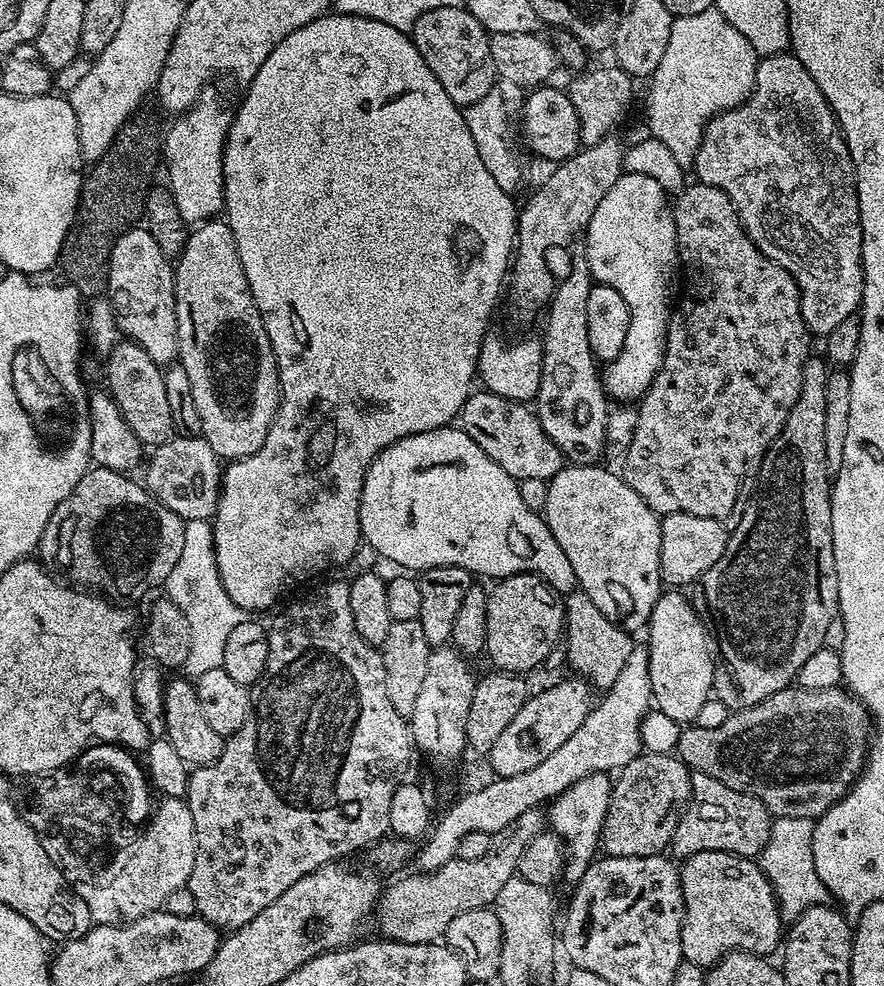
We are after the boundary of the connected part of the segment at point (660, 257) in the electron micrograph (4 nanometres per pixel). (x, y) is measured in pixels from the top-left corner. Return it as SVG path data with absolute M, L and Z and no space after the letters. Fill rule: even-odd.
M624 172L618 182L614 182L614 186L606 190L606 198L598 202L598 210L594 210L594 218L590 218L586 229L588 269L592 271L593 281L618 290L618 294L626 298L626 306L630 310L630 330L626 330L626 346L622 346L622 354L618 354L618 358L607 361L602 368L604 391L616 402L639 401L652 385L652 379L656 377L656 371L664 357L668 318L674 307L672 271L677 271L678 268L672 209L669 193L664 192L662 186L654 182L654 178L646 178L646 174Z

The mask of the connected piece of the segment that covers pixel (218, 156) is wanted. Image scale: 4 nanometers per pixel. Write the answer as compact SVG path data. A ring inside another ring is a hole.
M201 99L187 114L181 115L168 132L168 180L182 218L207 222L221 215L224 206L224 143L228 137L230 112L216 100Z

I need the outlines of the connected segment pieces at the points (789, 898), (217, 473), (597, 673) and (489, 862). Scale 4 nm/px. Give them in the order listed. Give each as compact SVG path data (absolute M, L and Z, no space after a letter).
M781 816L773 819L772 837L760 851L758 863L764 871L765 878L771 882L772 889L776 892L776 901L780 904L781 917L801 916L805 908L823 904L829 899L828 889L824 887L822 878L818 878L818 870L814 870L813 827L813 821L806 818Z
M173 435L164 444L157 444L151 449L152 457L147 457L146 467L143 469L142 483L145 488L151 492L152 497L162 502L162 506L166 506L170 510L174 510L174 514L178 514L178 518L182 518L185 522L190 520L206 520L211 521L216 515L216 506L220 497L220 478L222 475L222 461L219 456L214 454L214 450L210 450L210 442L206 442L203 436L181 436Z
M573 590L567 593L563 606L562 652L564 648L569 666L576 671L573 673L579 679L588 681L596 690L607 690L614 686L614 678L618 678L622 666L626 666L626 658L630 658L633 637L613 620L606 618L606 614L602 614L602 610L598 610L598 606L594 606L584 592Z
M531 808L526 810L526 814L518 814L518 818L514 818L514 822L510 822L508 828L503 828L499 832L492 849L486 854L482 854L482 858L470 858L469 860L454 858L450 862L438 866L435 872L416 870L413 871L413 876L404 876L401 880L396 880L389 888L387 885L381 891L379 901L374 909L374 920L380 923L379 935L385 940L397 940L407 944L431 944L439 941L447 933L450 922L454 922L454 918L458 918L458 914L466 914L466 910L478 910L495 905L498 890L502 890L502 886L506 886L506 882L510 882L510 878L517 875L522 850L526 850L526 846L530 846L530 842L541 835L545 828L545 813L540 808Z

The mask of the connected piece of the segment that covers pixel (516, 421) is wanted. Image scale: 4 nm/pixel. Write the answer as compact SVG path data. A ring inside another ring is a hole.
M476 390L462 406L458 424L517 482L526 478L549 481L554 474L558 474L558 470L566 466L562 450L558 450L550 434L542 430L542 422L538 422L535 411L527 403L513 402L487 390Z

